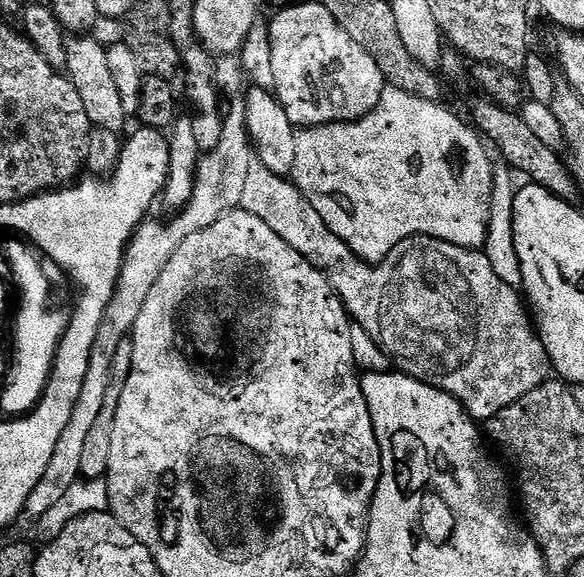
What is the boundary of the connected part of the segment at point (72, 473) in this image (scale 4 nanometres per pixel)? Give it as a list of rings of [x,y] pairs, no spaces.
[[[238,106],[225,113],[224,134],[216,150],[205,153],[198,161],[198,173],[194,179],[192,198],[182,209],[169,217],[167,224],[138,225],[134,237],[126,248],[126,257],[122,260],[120,278],[116,282],[116,290],[112,294],[112,302],[108,302],[108,310],[104,310],[104,318],[100,322],[100,330],[96,330],[96,342],[92,342],[92,358],[88,358],[88,375],[84,377],[84,387],[80,390],[80,399],[76,401],[76,410],[72,410],[72,418],[68,418],[68,426],[64,426],[64,434],[60,434],[60,442],[56,442],[56,450],[52,450],[52,458],[48,461],[48,470],[36,482],[32,494],[28,494],[25,515],[31,518],[43,516],[56,501],[62,497],[82,476],[84,462],[84,446],[88,442],[88,434],[100,409],[104,407],[104,397],[108,394],[108,382],[112,378],[112,362],[116,362],[116,350],[120,350],[120,342],[124,342],[133,333],[136,318],[140,318],[140,310],[144,310],[144,302],[148,302],[148,294],[152,294],[152,286],[156,286],[156,278],[168,266],[168,258],[176,254],[180,242],[184,238],[192,238],[196,230],[204,230],[212,226],[224,214],[235,211],[244,198],[244,185],[248,179],[248,170],[256,163],[256,153],[250,142],[250,130],[246,125],[245,107]]]

